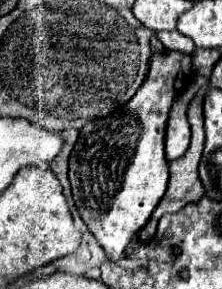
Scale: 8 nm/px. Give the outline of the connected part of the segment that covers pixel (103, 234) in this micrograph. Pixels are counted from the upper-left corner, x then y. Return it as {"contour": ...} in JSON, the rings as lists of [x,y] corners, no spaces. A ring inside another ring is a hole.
{"contour":[[[180,51],[154,53],[150,73],[138,93],[124,107],[84,125],[80,131],[70,155],[72,197],[82,221],[110,261],[124,257],[126,247],[150,219],[166,191],[168,161],[164,157],[164,133],[168,111],[192,75],[190,55]]]}

